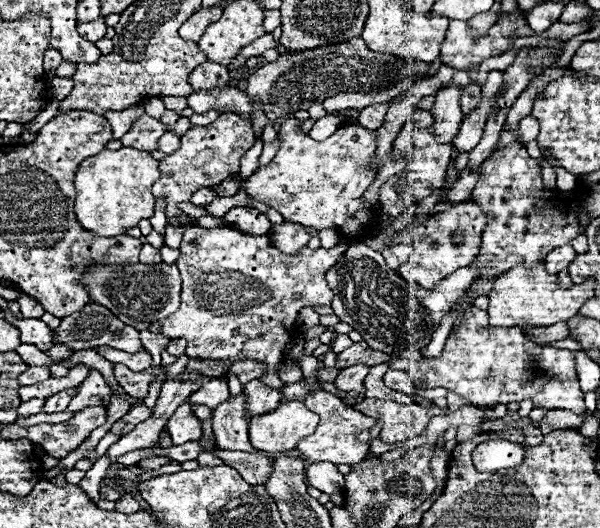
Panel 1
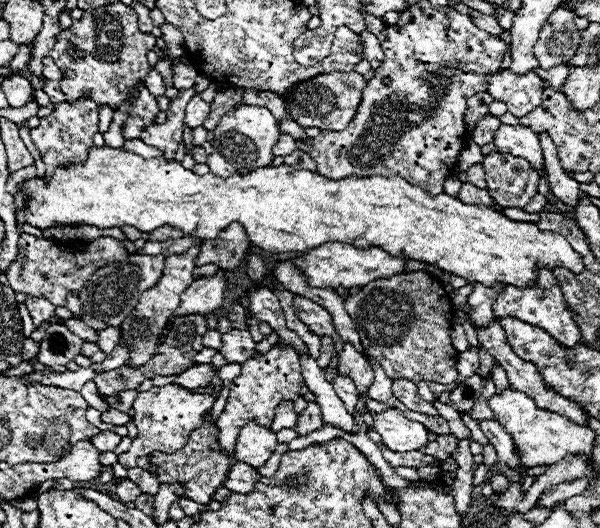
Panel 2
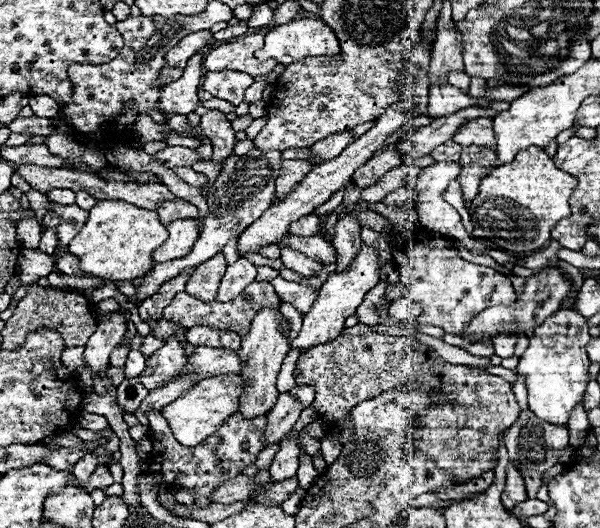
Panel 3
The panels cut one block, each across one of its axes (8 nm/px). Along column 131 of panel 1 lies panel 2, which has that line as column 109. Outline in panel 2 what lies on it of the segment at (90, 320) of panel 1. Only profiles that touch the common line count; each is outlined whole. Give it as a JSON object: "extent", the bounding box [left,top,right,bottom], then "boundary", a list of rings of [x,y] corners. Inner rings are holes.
{"extent":[98,326,120,354],"boundary":[[[110,326],[106,330],[98,330],[98,346],[100,346],[102,352],[108,354],[110,350],[114,350],[118,340],[120,340],[120,328]]]}

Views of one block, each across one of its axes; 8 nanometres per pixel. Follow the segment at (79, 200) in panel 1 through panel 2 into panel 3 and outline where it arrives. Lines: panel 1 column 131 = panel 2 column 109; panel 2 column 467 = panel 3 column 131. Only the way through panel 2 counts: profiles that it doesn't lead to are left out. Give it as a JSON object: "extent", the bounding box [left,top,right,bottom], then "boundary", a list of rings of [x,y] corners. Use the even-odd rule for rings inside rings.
{"extent":[70,200,168,282],"boundary":[[[98,200],[84,228],[70,242],[70,252],[80,258],[80,268],[92,276],[110,282],[134,280],[154,266],[150,254],[154,248],[162,246],[166,238],[168,232],[154,210],[144,210],[124,200]]]}

